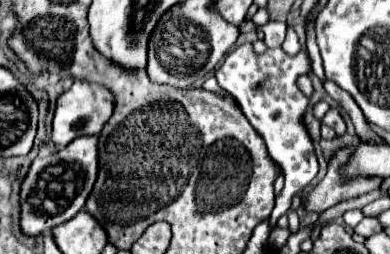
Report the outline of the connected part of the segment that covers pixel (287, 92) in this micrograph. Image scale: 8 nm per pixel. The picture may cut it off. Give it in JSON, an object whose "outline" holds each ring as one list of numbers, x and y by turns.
{"outline":[[245,43,227,53,223,65,215,73,219,87,237,99,243,113,249,117,249,123,259,129,259,135,263,137,269,155,281,165,285,173,283,193,277,197,275,209,269,217,271,231,277,225,277,219,287,213,293,195,303,191,319,171,313,141,305,127,305,111,309,107,309,97,305,97,297,87,297,79,301,75,307,75,309,71,311,57,307,49,301,49,293,57,289,57,281,47,267,49,259,55,255,53,251,43]]}

